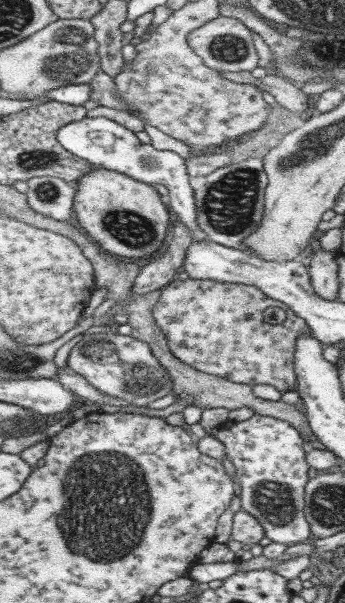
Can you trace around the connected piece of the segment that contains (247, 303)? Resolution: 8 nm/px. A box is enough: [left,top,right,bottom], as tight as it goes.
[153,279,311,392]

